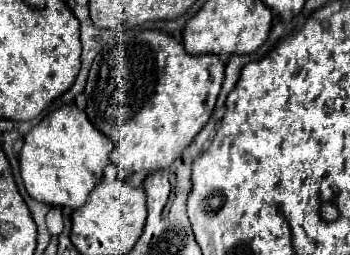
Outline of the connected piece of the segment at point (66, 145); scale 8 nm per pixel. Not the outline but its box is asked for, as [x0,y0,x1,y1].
[19,104,113,210]

